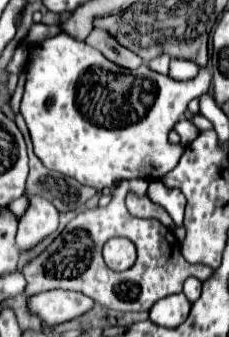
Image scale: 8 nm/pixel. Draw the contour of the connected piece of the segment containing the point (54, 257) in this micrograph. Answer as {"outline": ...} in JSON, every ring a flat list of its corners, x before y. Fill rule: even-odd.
{"outline":[[145,179,121,181,121,185,113,189,113,199,107,207,87,209,69,221,45,251,25,263,23,275,27,287,23,293,31,297,49,289,71,289,85,293,95,303,113,311,149,311,155,301,173,293,181,293,187,277,197,277,199,281,209,279,213,275,213,269,187,263,179,253,179,241,171,229,153,219,137,219,127,211,127,193,143,197,145,191],[111,237,127,237,137,249,137,261,125,273,111,271,101,257,101,249]]}

